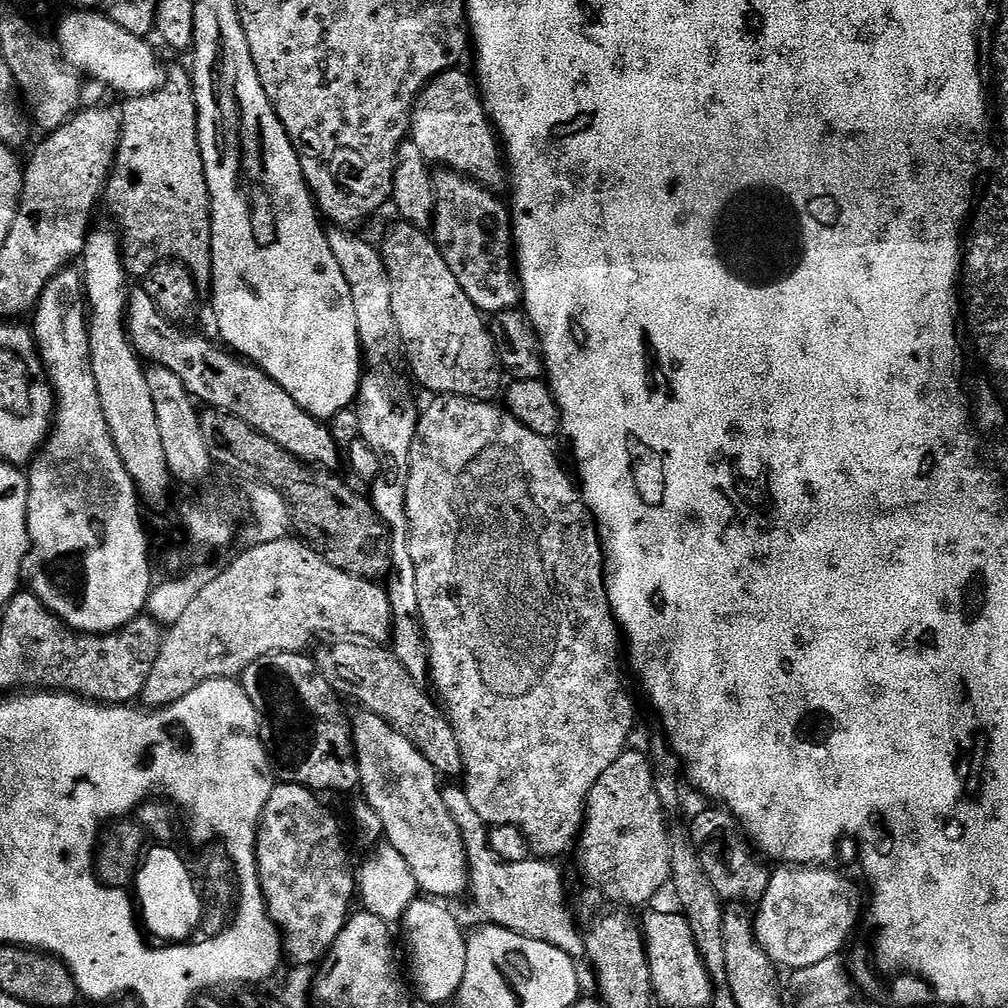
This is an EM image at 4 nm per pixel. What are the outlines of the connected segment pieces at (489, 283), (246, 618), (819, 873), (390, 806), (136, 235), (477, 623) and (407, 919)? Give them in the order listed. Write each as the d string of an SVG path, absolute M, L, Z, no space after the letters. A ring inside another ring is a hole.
M440 170L433 175L434 214L432 215L431 235L436 247L440 249L442 258L446 258L446 266L450 266L450 274L458 278L458 286L466 290L466 298L474 302L481 314L511 312L521 303L520 278L514 271L514 229L509 209L499 200L495 191L481 187L480 184L463 176L461 172Z
M291 535L283 536L281 540L278 542L266 542L265 544L254 544L248 547L245 547L245 552L241 554L240 557L237 558L236 561L233 562L229 568L220 568L217 571L215 578L210 582L210 586L204 587L202 590L198 590L198 598L194 598L194 602L192 605L188 607L184 613L182 613L182 618L178 618L178 622L174 622L170 625L170 627L164 633L164 641L162 642L162 646L158 650L158 658L154 658L154 666L150 670L150 678L146 678L146 686L144 687L144 695L142 697L143 703L147 705L149 709L154 708L165 708L168 704L173 704L174 702L178 702L178 698L186 698L186 694L190 694L190 690L194 690L198 686L202 686L202 682L206 682L207 680L231 680L233 678L239 677L243 674L248 667L250 667L254 662L258 662L258 658L266 658L272 652L304 652L307 649L307 644L311 642L315 636L332 636L328 638L335 638L340 642L371 642L377 646L383 645L385 641L389 639L392 635L392 611L390 610L390 600L388 598L388 593L385 591L383 587L377 581L374 580L363 580L362 578L358 578L354 574L346 574L342 570L338 570L338 566L330 566L330 562L326 562L324 557L319 556L316 551L311 548L310 545L305 544L303 540L299 538L293 538Z
M790 864L780 866L769 875L766 894L758 901L757 912L754 912L754 933L761 950L781 969L800 969L814 966L816 962L837 955L839 949L848 940L848 935L856 928L856 919L862 916L860 892L852 880L847 880L832 866L805 866Z
M370 712L351 713L350 733L360 771L359 791L364 792L363 799L378 814L384 827L383 839L406 858L417 889L432 898L465 895L470 888L468 859L462 834L440 797L438 773L402 734Z
M171 68L166 72L166 83L154 94L149 96L138 96L128 98L123 101L124 109L119 109L120 118L120 145L116 151L116 160L112 164L112 174L108 178L108 183L104 186L103 203L108 203L108 212L116 219L115 227L118 229L119 239L122 241L122 259L125 273L129 277L147 277L148 272L155 264L165 262L175 262L188 268L193 279L196 280L197 289L204 290L212 283L212 199L208 193L208 183L204 173L204 163L200 153L200 131L198 130L198 118L196 117L196 92L192 89L192 77L189 69Z
M436 396L428 404L428 409L419 413L416 421L416 433L412 449L408 455L408 485L406 486L406 514L408 515L408 537L410 538L410 558L414 558L414 571L418 573L418 610L420 611L420 624L424 628L424 638L428 643L428 670L430 673L430 684L436 687L435 695L442 705L443 711L448 717L448 722L454 732L454 738L458 740L458 750L462 752L462 762L464 770L462 773L462 787L466 798L470 798L472 803L478 807L478 818L486 826L493 828L498 826L514 826L522 830L522 834L528 839L529 849L540 858L557 858L568 847L573 847L578 833L582 827L581 821L568 820L568 796L576 796L577 805L583 806L588 803L590 790L594 790L594 782L606 774L606 769L629 747L628 735L632 732L632 704L628 701L626 693L620 689L620 652L622 656L622 633L617 625L616 617L612 614L612 607L608 601L608 581L606 579L606 569L604 566L604 548L600 545L600 533L596 530L596 521L593 520L587 504L584 503L577 485L570 477L564 473L564 468L560 465L558 457L552 453L552 448L545 437L534 434L522 422L518 422L511 412L503 407L495 408L495 403L486 400L471 400L461 396ZM484 804L492 807L492 816L487 812Z
M418 898L408 908L400 921L402 927L402 946L406 948L406 968L410 970L409 979L417 988L421 998L430 1004L440 1004L455 997L462 984L466 970L467 937L453 914L437 901Z

